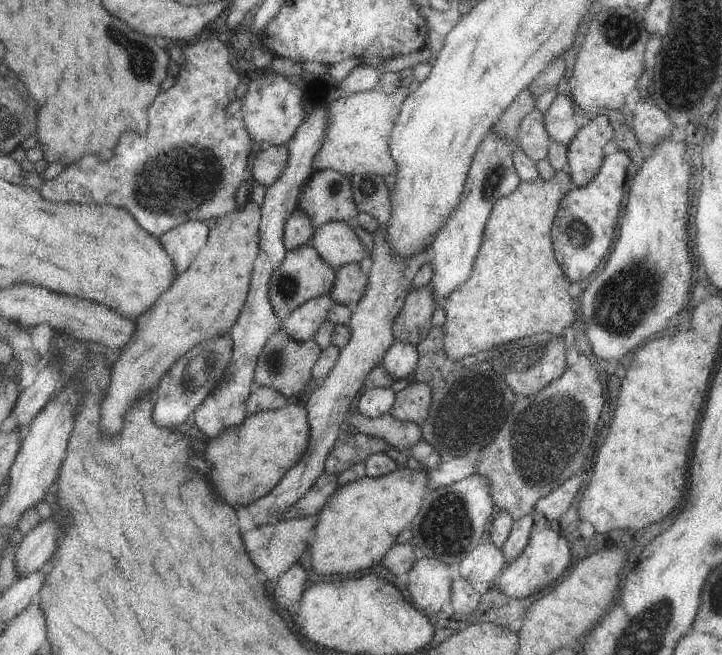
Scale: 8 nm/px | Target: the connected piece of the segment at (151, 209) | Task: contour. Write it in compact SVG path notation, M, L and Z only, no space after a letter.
M211 32L209 38L197 40L189 46L181 46L181 66L175 76L175 84L159 92L147 108L147 132L141 136L127 134L115 146L111 160L97 160L95 156L83 156L83 160L59 172L53 180L45 182L39 188L39 196L51 204L73 204L73 202L93 202L93 204L111 204L129 212L129 216L151 236L161 236L165 230L183 224L183 220L221 220L225 214L235 210L235 192L241 182L247 180L247 156L251 152L251 138L241 120L227 118L225 108L233 100L233 90L239 84L237 70L231 66L231 54L223 34Z

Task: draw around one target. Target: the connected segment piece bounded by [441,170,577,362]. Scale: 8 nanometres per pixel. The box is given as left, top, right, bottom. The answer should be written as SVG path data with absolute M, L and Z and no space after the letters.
M567 170L555 172L551 180L533 180L533 182L521 182L511 194L499 198L491 214L485 222L483 228L483 240L479 246L479 252L475 256L473 268L469 278L459 284L443 302L441 306L445 308L445 322L441 326L443 330L443 354L451 358L453 362L459 362L465 354L477 354L483 350L493 348L495 344L519 340L525 336L535 336L535 334L553 334L561 336L563 328L571 326L575 322L577 312L573 312L573 298L569 296L569 286L561 274L559 264L553 258L551 252L551 226L559 208L559 202L563 196L573 190L575 186L571 184L571 178Z

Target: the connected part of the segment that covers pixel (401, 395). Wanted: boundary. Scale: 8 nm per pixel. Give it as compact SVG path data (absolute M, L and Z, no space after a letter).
M413 380L407 388L395 394L395 402L391 406L391 416L395 416L401 422L413 422L423 424L427 420L431 406L431 386L427 382Z

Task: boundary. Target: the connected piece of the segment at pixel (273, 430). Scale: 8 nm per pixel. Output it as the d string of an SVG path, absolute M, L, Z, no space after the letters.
M303 400L287 402L279 410L247 416L239 430L223 434L219 440L209 440L205 446L205 462L209 468L207 476L211 478L219 498L235 510L243 508L271 492L285 472L303 460L309 440L311 428Z

